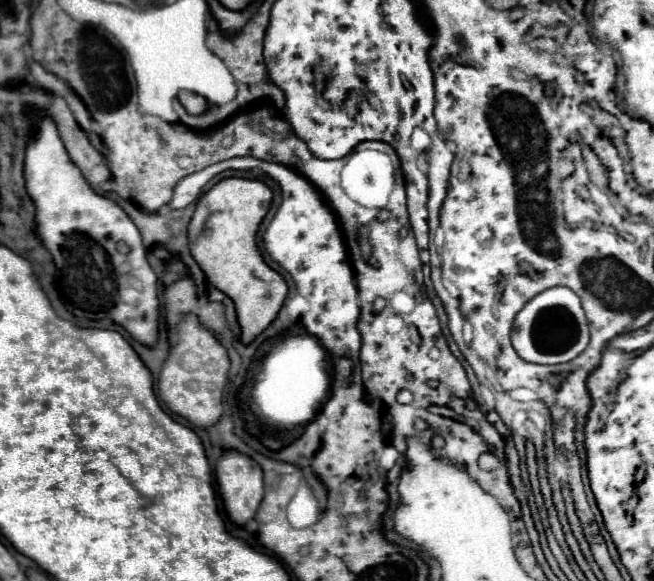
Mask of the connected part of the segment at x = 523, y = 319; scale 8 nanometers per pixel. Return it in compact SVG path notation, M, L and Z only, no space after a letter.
M552 287L536 295L514 321L512 345L516 353L528 363L566 363L576 359L588 345L588 321L580 303L580 297L568 287Z

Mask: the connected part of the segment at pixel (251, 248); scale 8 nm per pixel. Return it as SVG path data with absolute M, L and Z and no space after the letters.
M226 177L200 197L188 227L192 257L198 261L208 281L236 303L244 343L250 343L276 319L288 293L286 281L266 265L256 245L256 233L270 209L270 201L272 191L266 183L244 177Z

